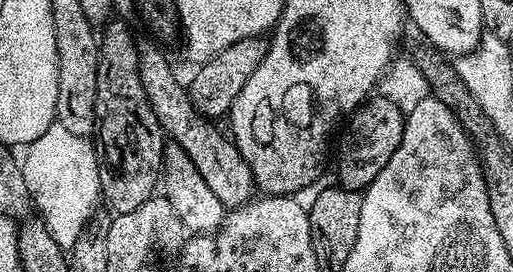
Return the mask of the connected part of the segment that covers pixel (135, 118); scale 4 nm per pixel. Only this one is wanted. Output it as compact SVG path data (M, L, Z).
M113 19L99 37L101 58L97 72L97 123L101 192L114 214L143 207L158 192L163 177L163 154L167 138L139 79L138 38L123 22Z

